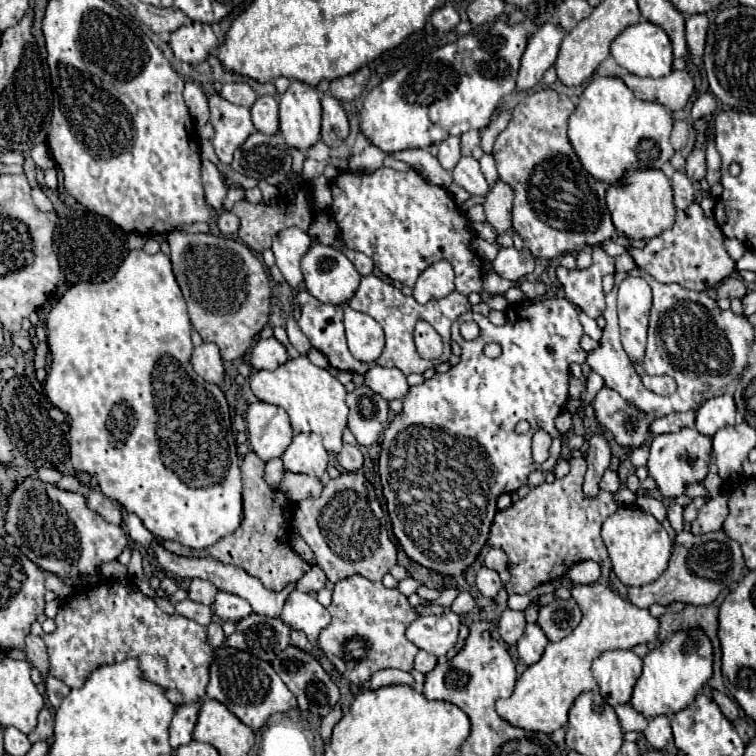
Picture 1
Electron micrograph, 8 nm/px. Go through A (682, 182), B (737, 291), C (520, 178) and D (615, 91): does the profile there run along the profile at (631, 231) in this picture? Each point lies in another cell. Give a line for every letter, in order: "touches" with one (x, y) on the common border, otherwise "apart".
A: touches (672, 195)
B: apart
C: touches (609, 211)
D: touches (633, 170)

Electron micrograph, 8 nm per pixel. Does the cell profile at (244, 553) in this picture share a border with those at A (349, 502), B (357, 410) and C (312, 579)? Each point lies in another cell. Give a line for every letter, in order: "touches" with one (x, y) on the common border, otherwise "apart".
A: touches (291, 518)
B: apart
C: touches (305, 573)

